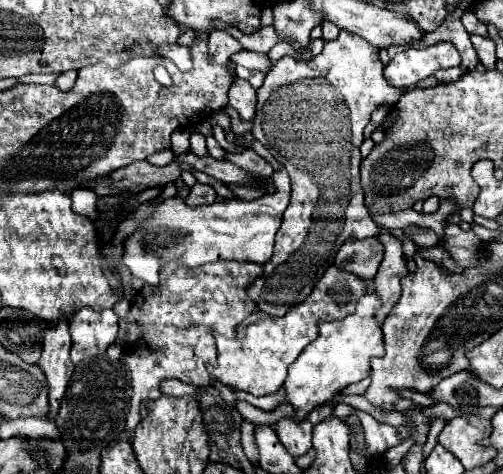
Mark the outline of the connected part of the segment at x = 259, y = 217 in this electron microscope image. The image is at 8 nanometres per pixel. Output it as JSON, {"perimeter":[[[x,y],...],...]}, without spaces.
{"perimeter":[[[282,164],[272,175],[276,192],[264,194],[256,200],[224,200],[210,206],[190,208],[180,198],[170,198],[156,208],[144,226],[124,238],[126,268],[146,284],[158,284],[158,270],[166,260],[182,260],[196,268],[216,260],[250,260],[266,264],[274,254],[276,228],[290,202],[290,179]]]}

